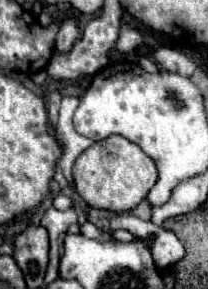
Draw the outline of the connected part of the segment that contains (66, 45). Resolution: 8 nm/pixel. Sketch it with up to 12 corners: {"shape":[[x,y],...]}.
{"shape":[[71,17],[63,25],[55,39],[55,51],[69,53],[79,37],[77,23]]}

